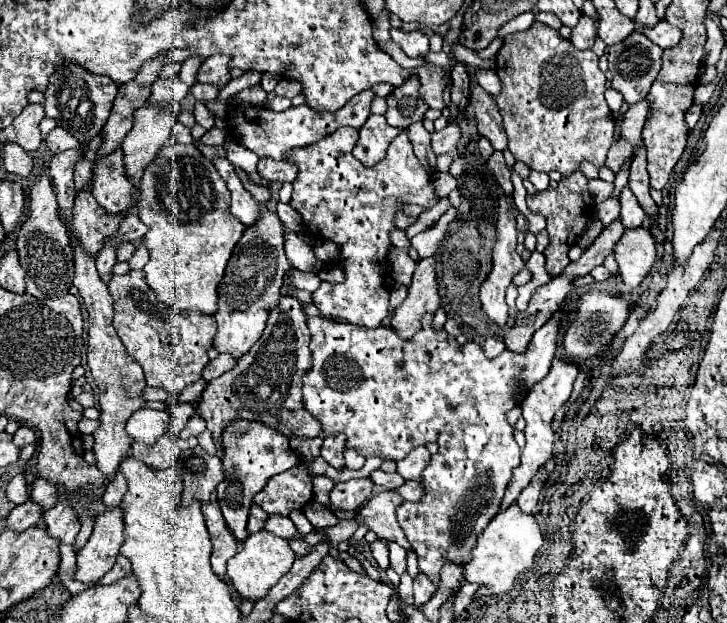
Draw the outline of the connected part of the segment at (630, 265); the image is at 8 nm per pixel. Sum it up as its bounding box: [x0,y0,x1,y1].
[614,230,656,288]

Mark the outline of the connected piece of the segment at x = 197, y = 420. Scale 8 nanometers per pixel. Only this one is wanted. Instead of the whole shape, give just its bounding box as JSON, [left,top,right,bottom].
[180,414,206,440]

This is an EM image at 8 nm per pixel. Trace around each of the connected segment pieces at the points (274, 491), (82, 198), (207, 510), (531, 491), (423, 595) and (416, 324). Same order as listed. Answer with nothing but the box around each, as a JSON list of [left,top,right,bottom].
[[254,458,342,516],[72,182,122,256],[202,500,238,588],[518,472,552,512],[414,574,436,604],[392,258,440,340]]

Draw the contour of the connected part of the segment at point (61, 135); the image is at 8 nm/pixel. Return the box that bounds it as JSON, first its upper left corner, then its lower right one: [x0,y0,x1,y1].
[46,126,79,154]

